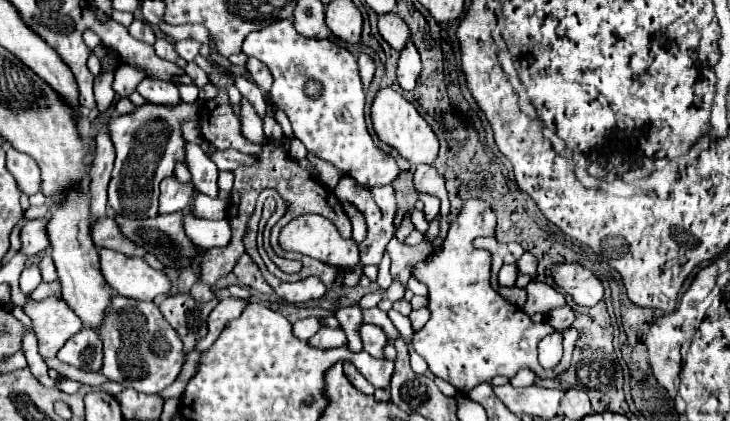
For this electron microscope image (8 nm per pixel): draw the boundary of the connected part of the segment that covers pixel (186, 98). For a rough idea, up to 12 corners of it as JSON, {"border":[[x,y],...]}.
{"border":[[194,85],[178,86],[185,103],[198,99],[199,89]]}

